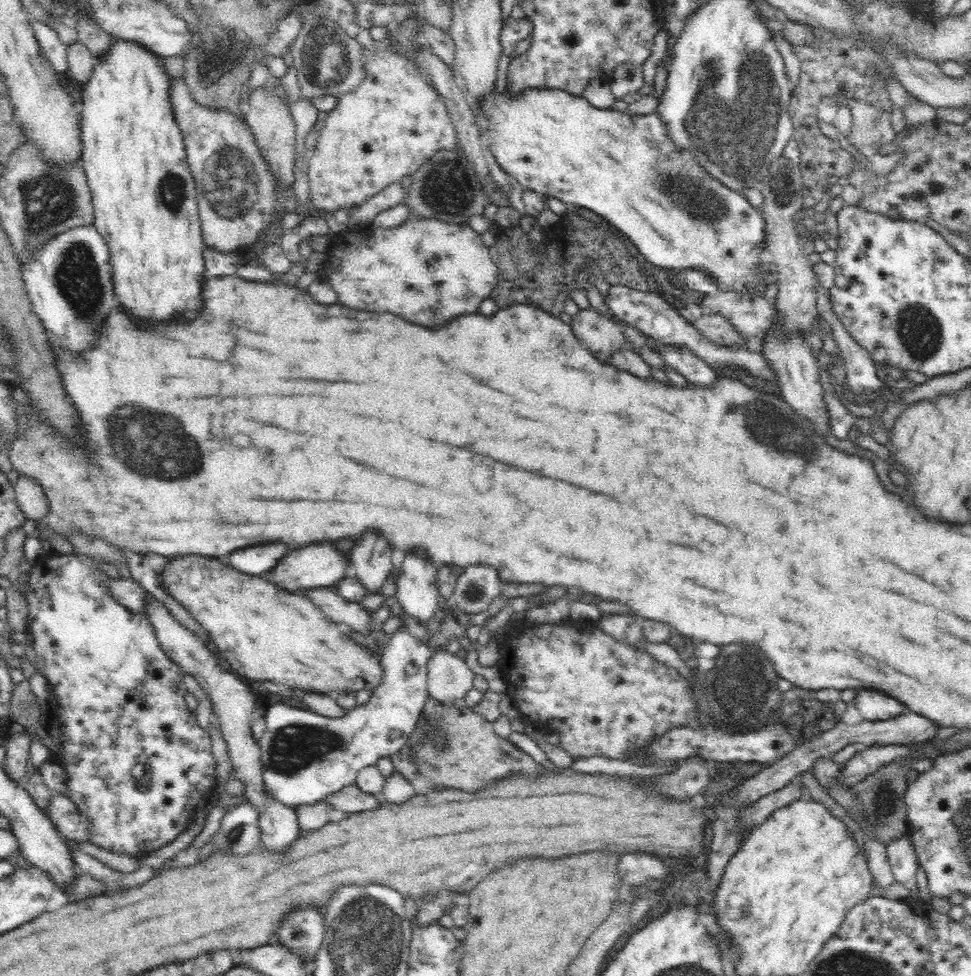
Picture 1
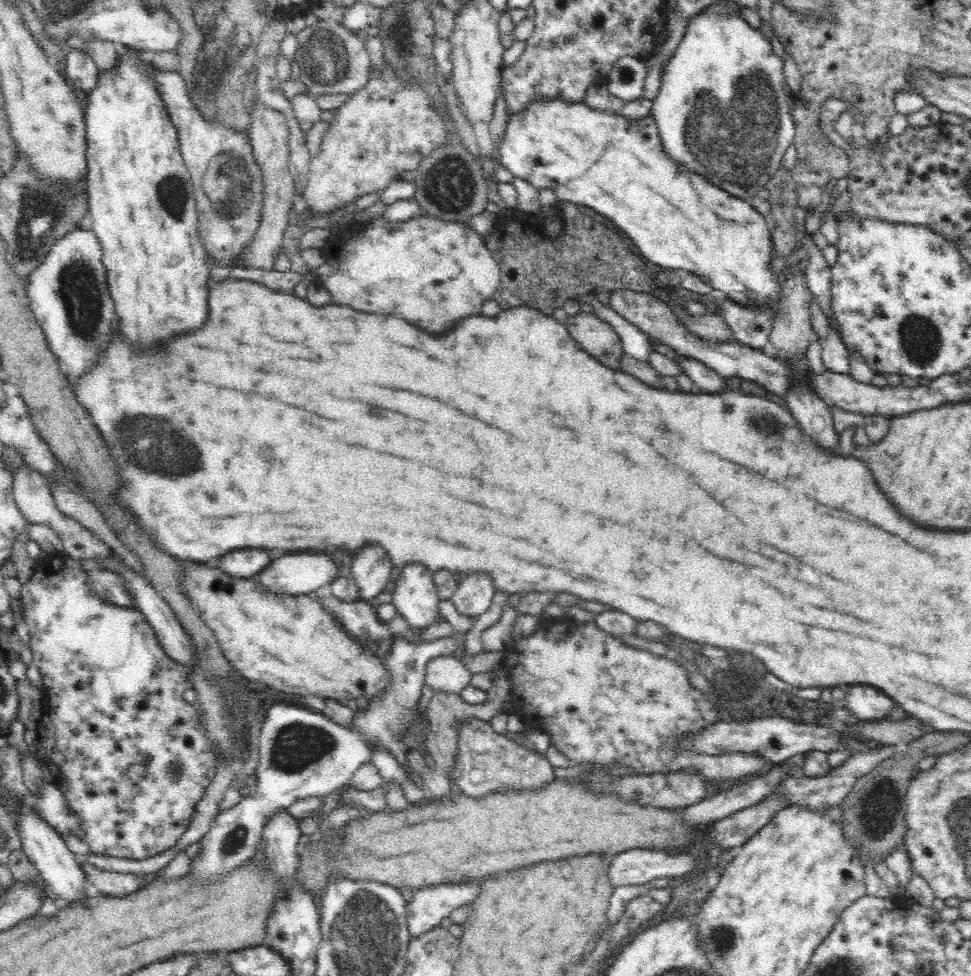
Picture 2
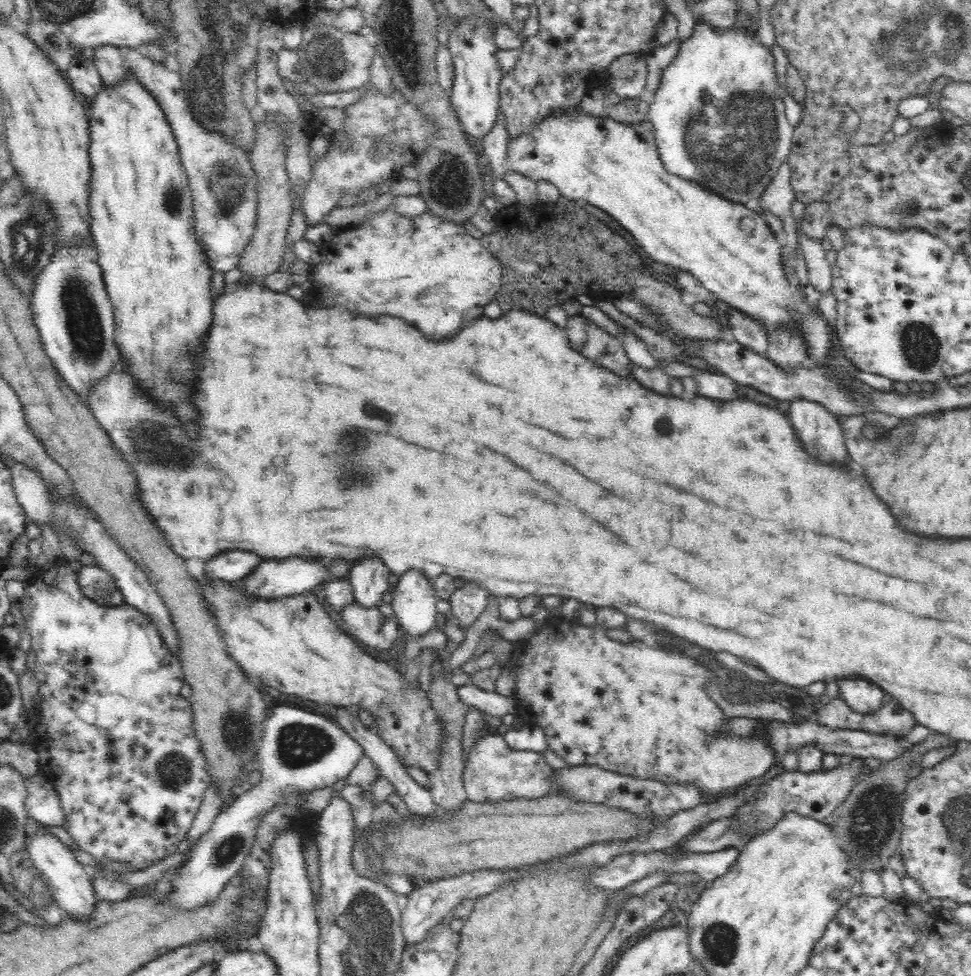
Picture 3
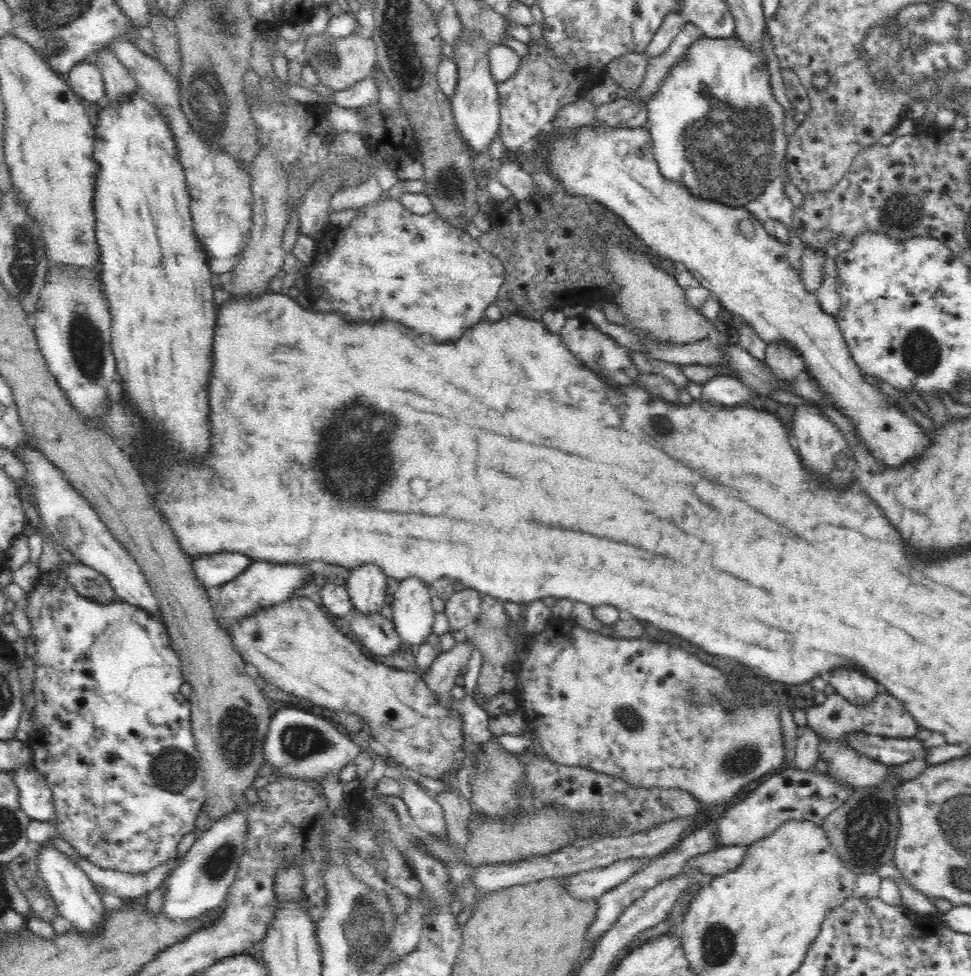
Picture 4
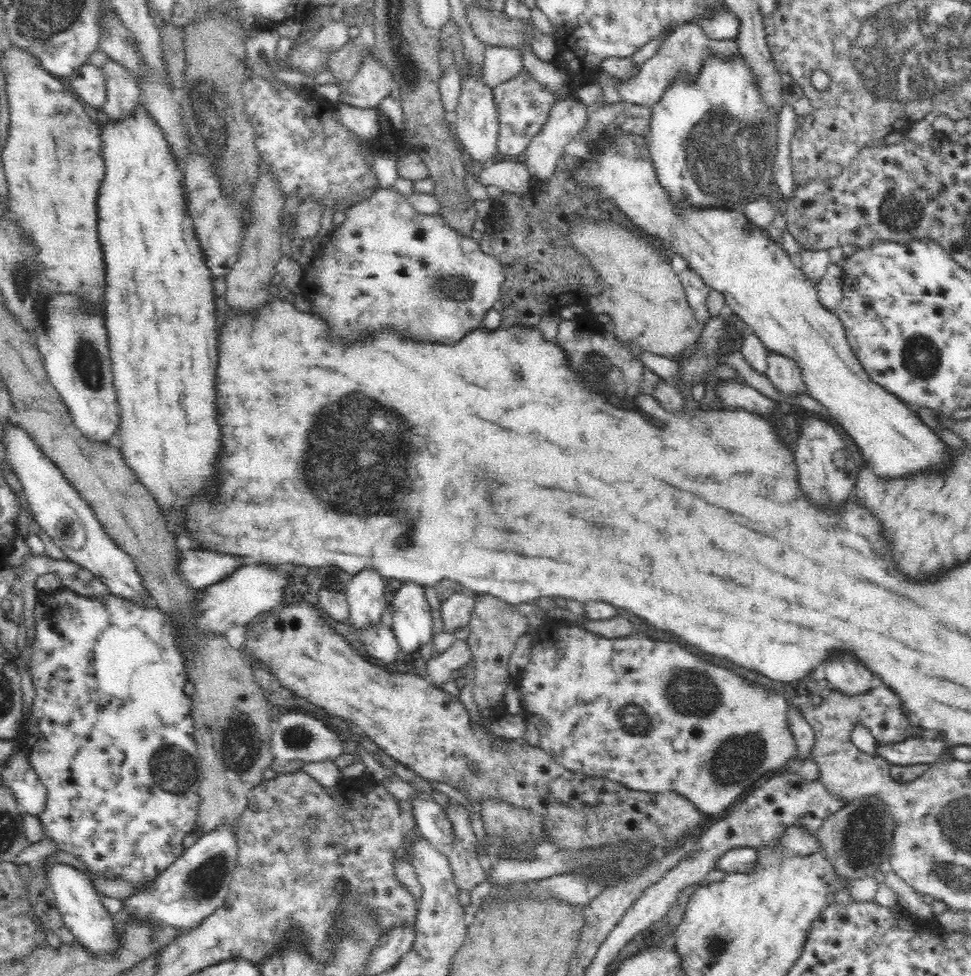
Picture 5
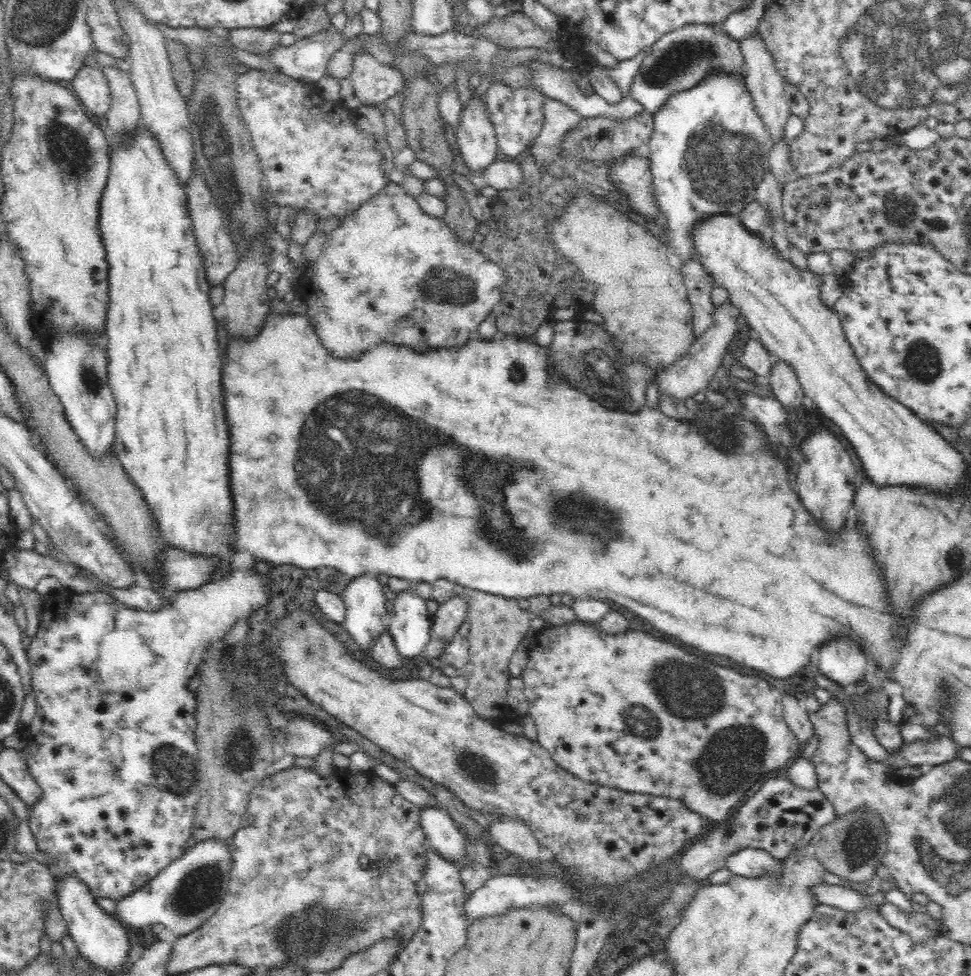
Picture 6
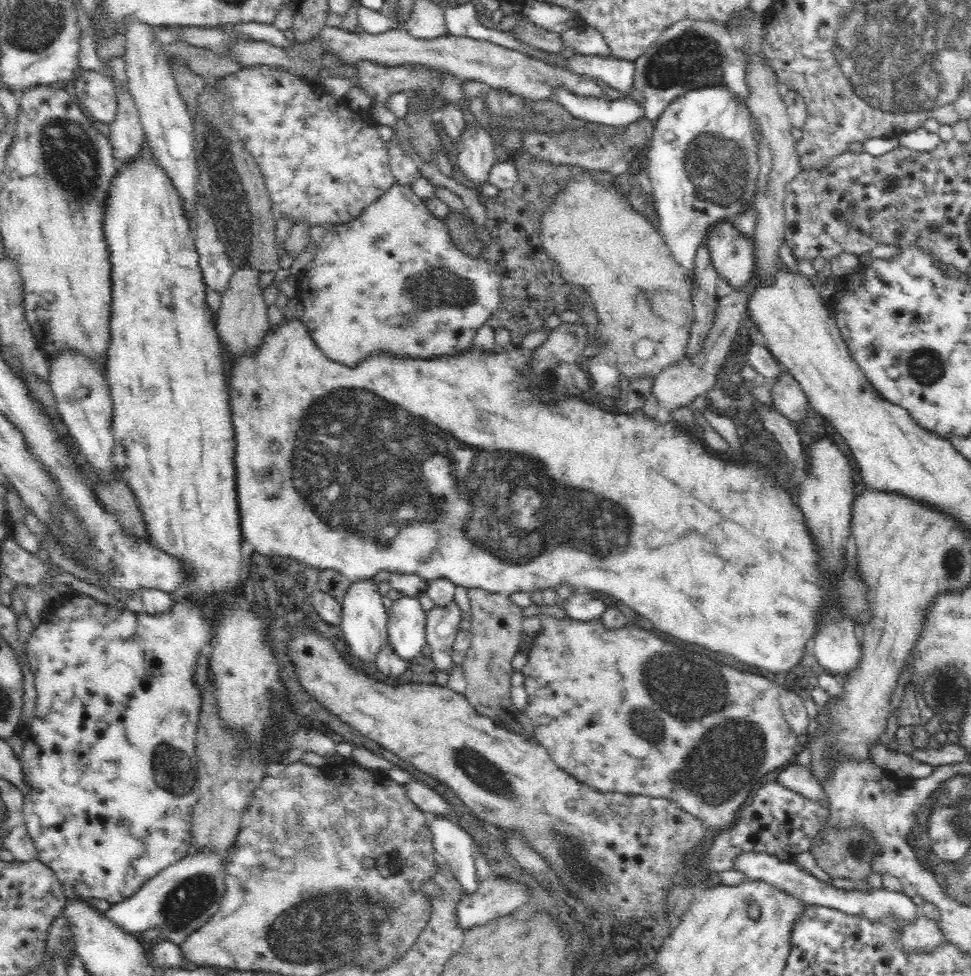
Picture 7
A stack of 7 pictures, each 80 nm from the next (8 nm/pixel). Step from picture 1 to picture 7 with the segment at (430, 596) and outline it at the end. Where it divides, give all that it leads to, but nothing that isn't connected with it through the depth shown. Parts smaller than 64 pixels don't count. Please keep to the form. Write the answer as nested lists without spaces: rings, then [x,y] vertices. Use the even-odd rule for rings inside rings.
[[[402,596],[394,601],[388,611],[387,631],[390,643],[402,659],[419,656],[424,645],[428,644],[427,618],[420,598]]]

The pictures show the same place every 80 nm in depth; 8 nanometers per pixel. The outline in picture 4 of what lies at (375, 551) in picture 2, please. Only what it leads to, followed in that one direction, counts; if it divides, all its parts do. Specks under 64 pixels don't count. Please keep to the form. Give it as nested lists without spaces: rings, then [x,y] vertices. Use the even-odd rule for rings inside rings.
[[[362,563],[350,570],[346,584],[353,606],[358,610],[380,610],[388,590],[387,574],[378,563]]]

